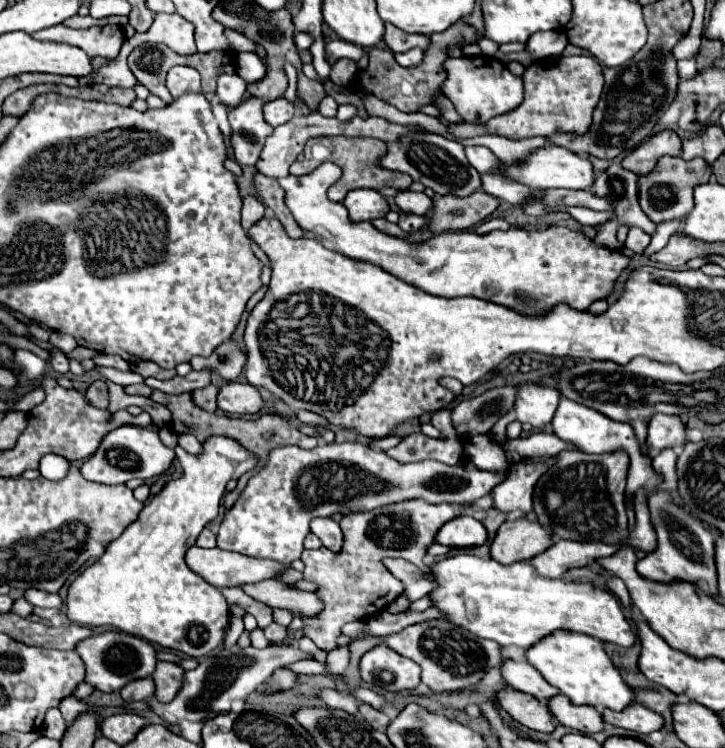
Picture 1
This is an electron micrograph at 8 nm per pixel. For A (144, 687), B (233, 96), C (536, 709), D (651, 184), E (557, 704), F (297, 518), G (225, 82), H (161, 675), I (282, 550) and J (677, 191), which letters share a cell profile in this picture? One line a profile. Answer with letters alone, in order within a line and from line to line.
A
B G
C
D J
E
F I
H

